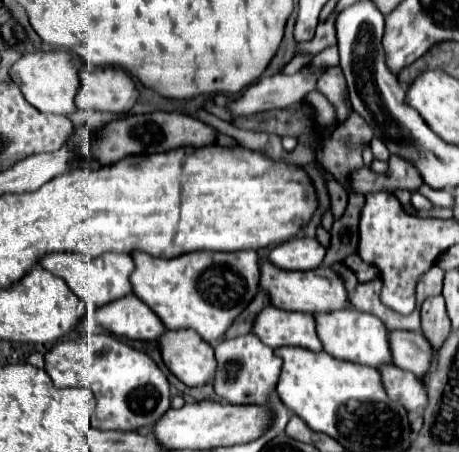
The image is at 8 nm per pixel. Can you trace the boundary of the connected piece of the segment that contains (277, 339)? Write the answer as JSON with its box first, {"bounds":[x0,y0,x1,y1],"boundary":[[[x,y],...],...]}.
{"bounds":[253,307,321,351],"boundary":[[[265,307],[253,323],[253,333],[259,339],[277,349],[277,347],[305,347],[311,351],[321,351],[321,339],[317,337],[313,315],[279,311],[277,307]]]}

